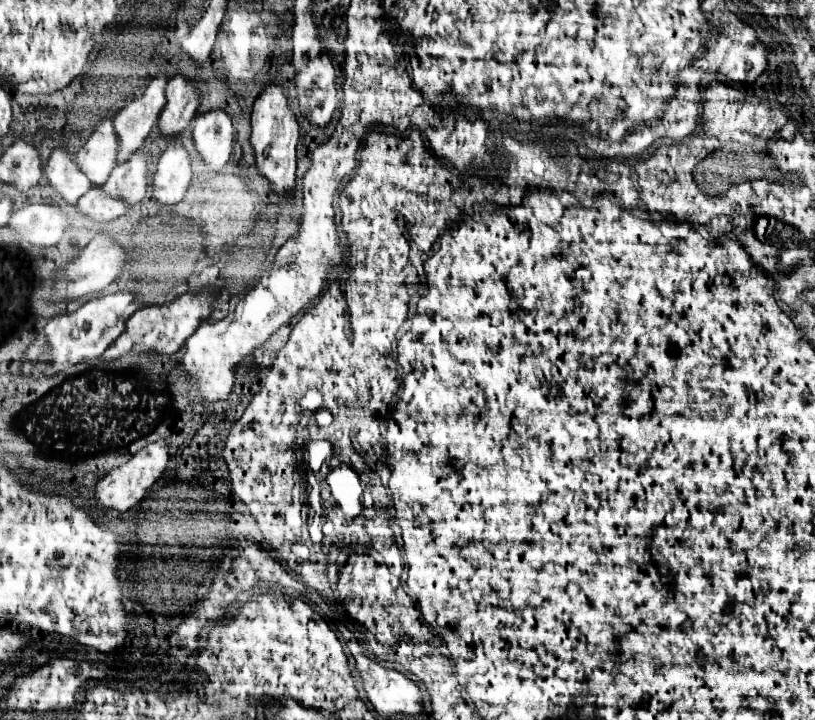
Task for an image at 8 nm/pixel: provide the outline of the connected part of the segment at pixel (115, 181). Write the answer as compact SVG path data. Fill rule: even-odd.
M136 150L122 164L118 164L104 184L104 190L112 196L122 196L130 206L146 196L148 188L148 154Z

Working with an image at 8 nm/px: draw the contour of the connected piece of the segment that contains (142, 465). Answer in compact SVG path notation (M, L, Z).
M158 440L158 442L152 442L152 444L144 446L138 454L132 456L130 462L126 462L120 468L114 468L112 472L108 472L104 478L98 480L94 498L100 500L102 506L114 508L114 510L120 510L120 512L138 506L140 500L150 492L150 488L162 478L168 460L170 460L170 448L164 440Z

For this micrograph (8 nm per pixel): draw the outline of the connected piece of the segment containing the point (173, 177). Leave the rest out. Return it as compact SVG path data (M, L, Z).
M172 140L158 160L154 176L154 198L162 204L178 204L192 178L192 162L182 140Z

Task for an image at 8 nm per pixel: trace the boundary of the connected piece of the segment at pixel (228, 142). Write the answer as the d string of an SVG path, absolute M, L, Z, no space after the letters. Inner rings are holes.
M216 108L194 118L192 136L200 158L212 168L220 170L232 156L234 146L234 124L226 110Z

